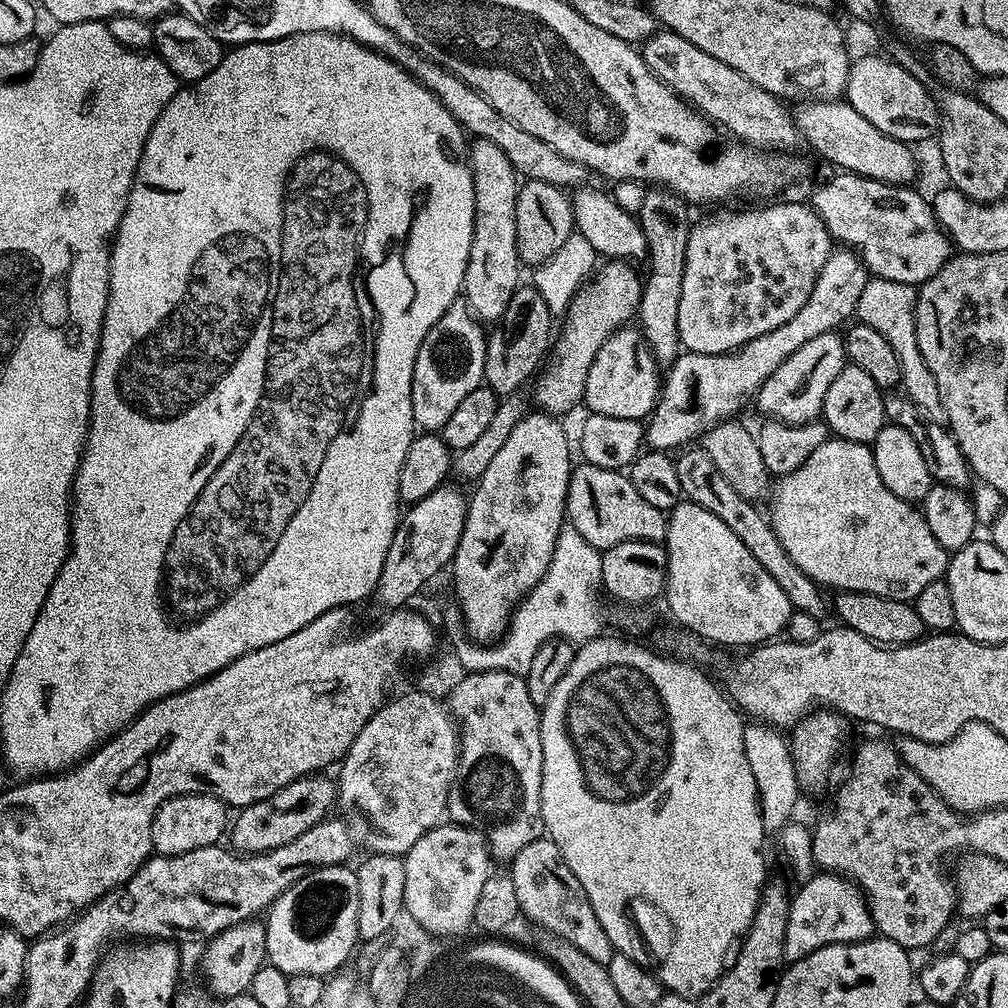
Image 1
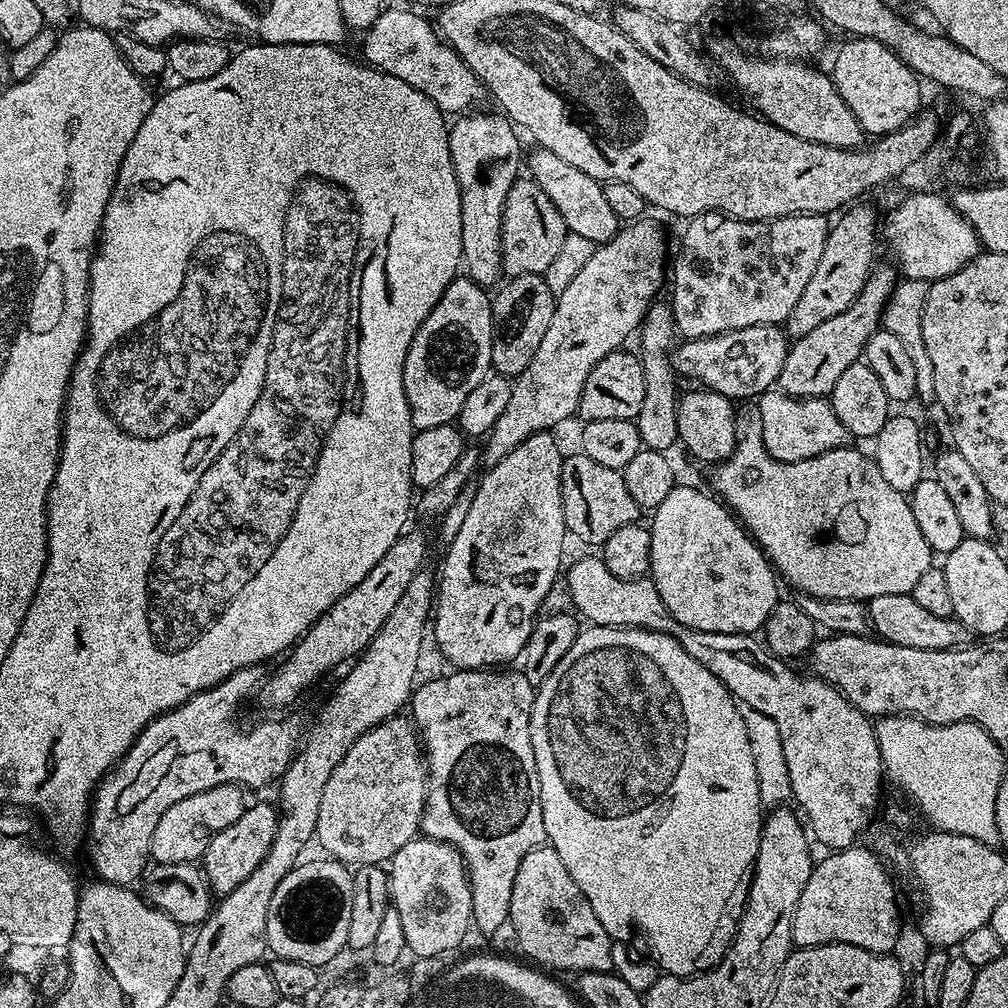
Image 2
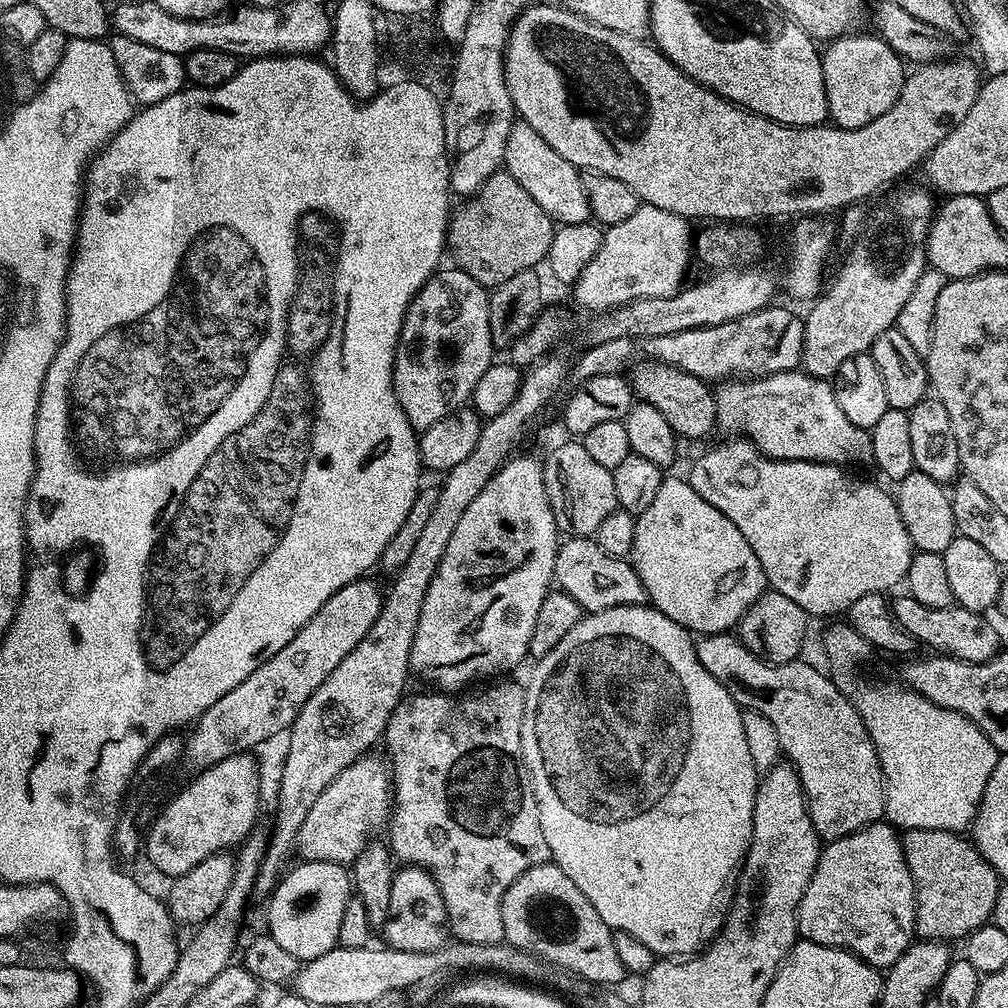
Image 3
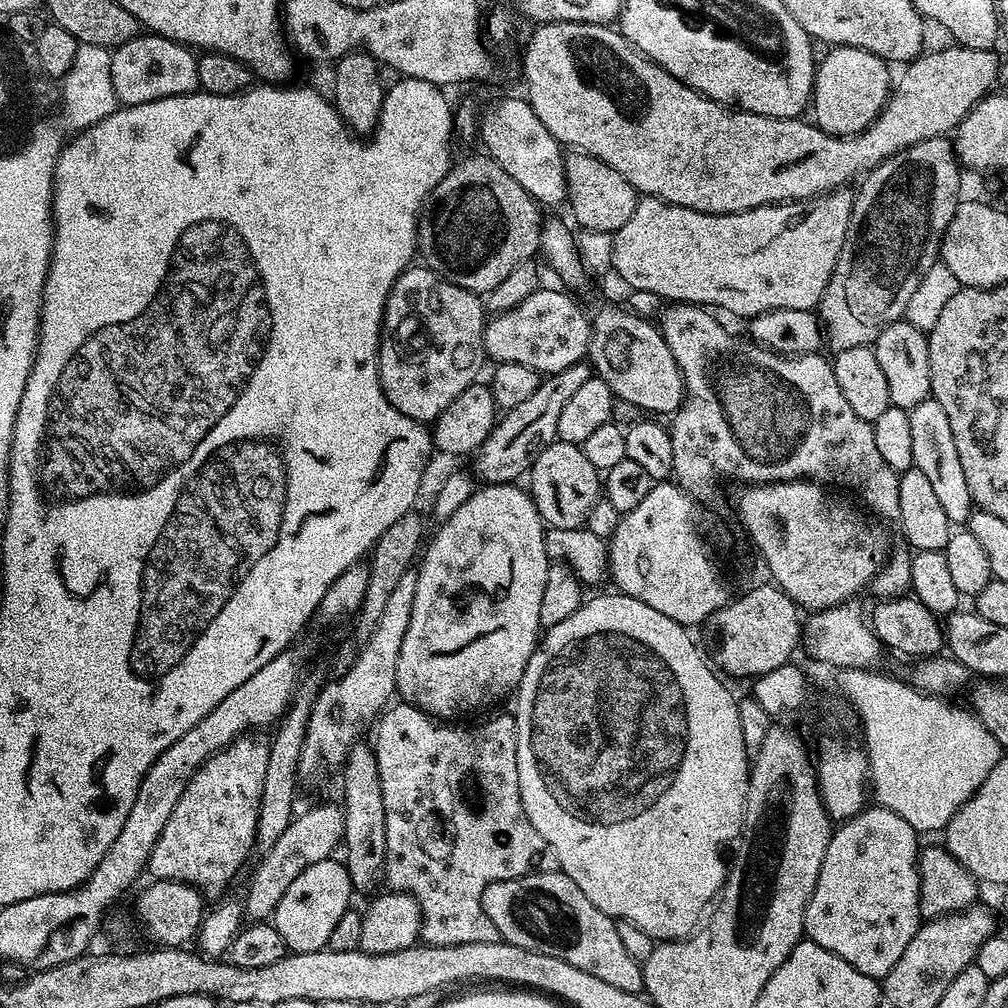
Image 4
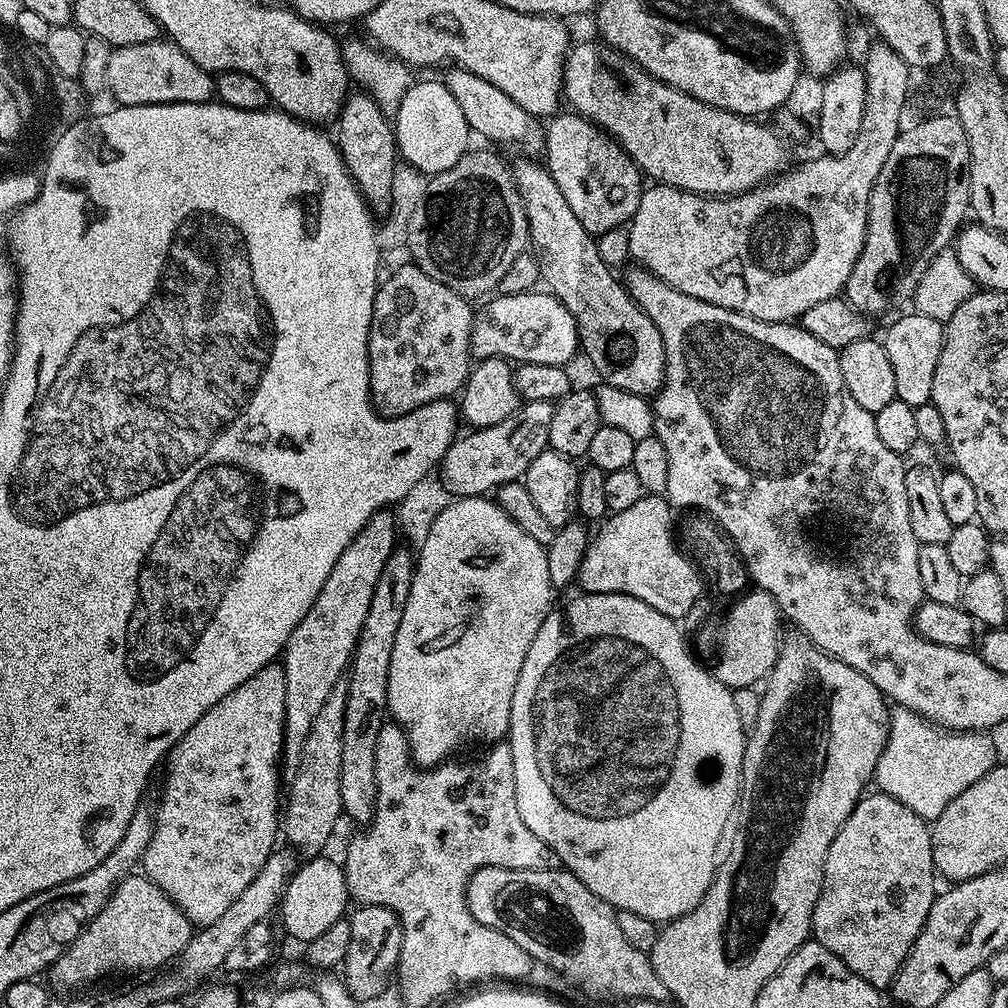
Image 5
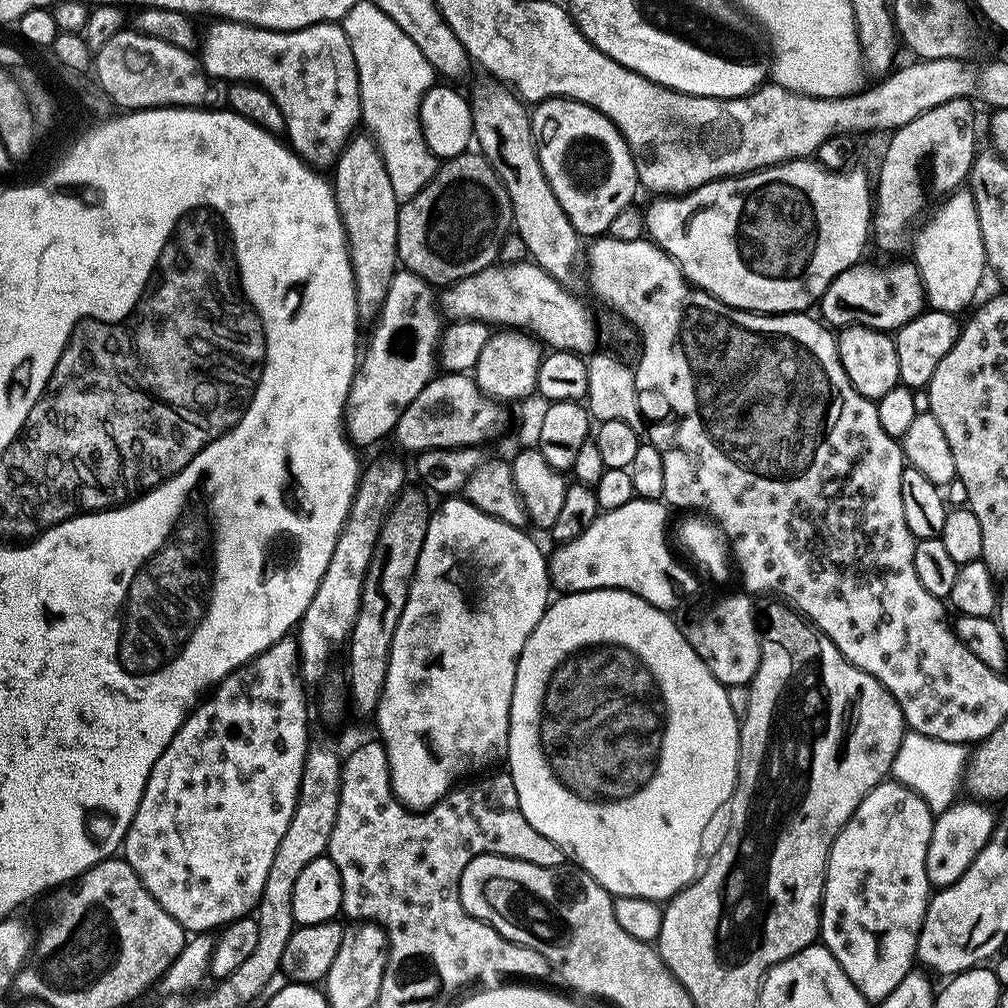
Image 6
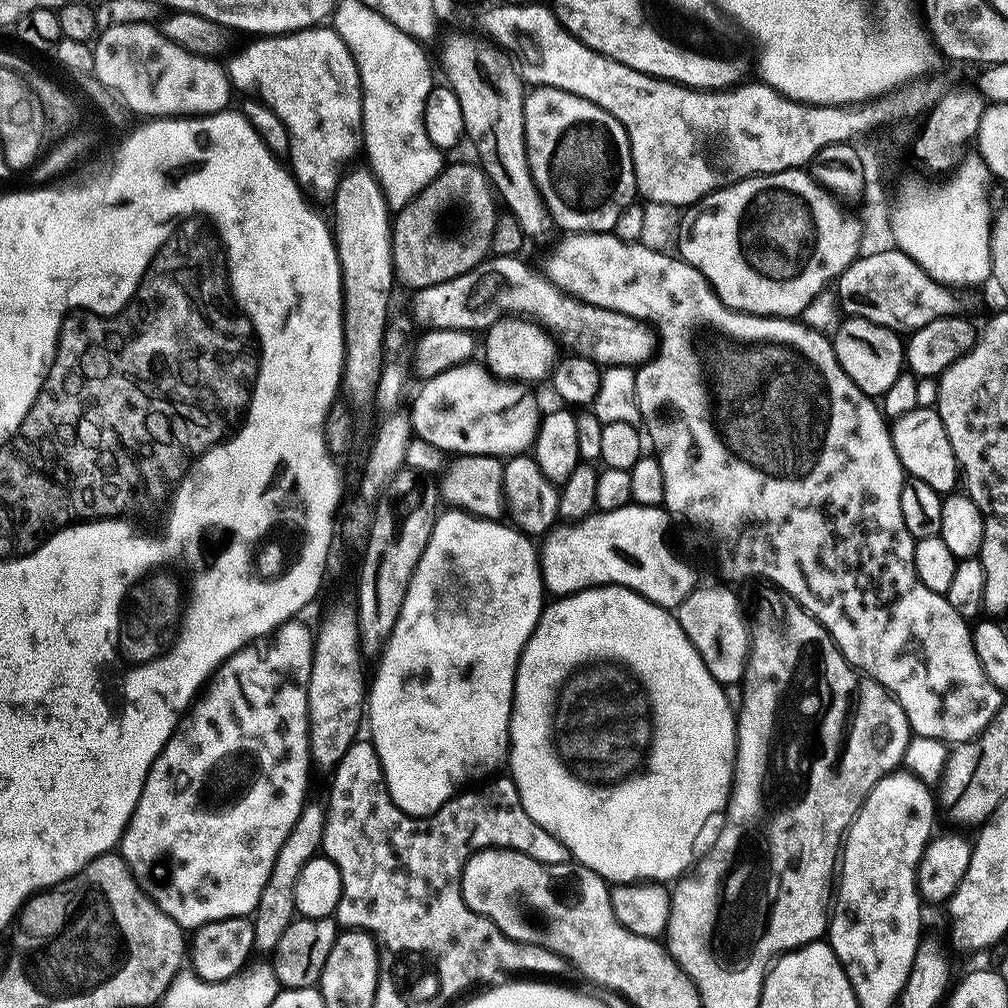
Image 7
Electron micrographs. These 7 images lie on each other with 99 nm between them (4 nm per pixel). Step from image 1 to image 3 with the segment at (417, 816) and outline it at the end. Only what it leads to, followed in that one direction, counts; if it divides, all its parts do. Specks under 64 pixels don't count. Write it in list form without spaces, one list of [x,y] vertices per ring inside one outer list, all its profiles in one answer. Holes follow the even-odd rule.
[[[376,754],[361,756],[318,794],[314,806],[310,806],[310,814],[302,822],[302,830],[296,835],[294,852],[301,861],[351,865],[375,837],[372,835],[389,823],[394,803],[392,773],[389,765],[381,757],[380,760]]]

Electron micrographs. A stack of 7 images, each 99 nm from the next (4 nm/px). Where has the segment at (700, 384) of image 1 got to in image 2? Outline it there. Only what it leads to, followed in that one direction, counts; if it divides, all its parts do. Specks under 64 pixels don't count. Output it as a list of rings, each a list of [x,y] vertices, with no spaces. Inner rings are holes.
[[[860,202],[849,207],[840,218],[841,220],[837,224],[833,223],[829,227],[828,237],[822,249],[822,258],[819,259],[818,266],[815,267],[814,274],[811,275],[802,298],[798,298],[798,306],[794,306],[794,310],[788,316],[786,332],[789,337],[795,338],[810,334],[810,330],[816,329],[822,322],[830,322],[830,318],[842,314],[842,310],[846,310],[854,302],[854,298],[858,298],[862,286],[868,281],[868,275],[872,273],[874,267],[872,255],[876,252],[876,236],[878,240],[878,220],[876,224],[875,210],[867,208],[864,202]]]

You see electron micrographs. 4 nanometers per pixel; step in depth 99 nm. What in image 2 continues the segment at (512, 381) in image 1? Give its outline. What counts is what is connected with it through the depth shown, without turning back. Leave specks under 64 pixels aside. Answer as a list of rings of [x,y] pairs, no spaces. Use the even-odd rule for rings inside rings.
[[[542,274],[511,277],[508,284],[493,295],[491,362],[497,375],[514,378],[530,364],[542,337],[554,316],[556,294],[550,290]]]

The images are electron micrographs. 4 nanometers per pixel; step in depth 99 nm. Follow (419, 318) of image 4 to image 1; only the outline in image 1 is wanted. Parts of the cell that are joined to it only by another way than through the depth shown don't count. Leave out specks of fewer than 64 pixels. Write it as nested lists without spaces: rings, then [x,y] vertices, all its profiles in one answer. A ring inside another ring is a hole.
[[[457,302],[434,322],[434,326],[422,338],[422,346],[418,346],[418,358],[414,358],[414,378],[410,386],[410,420],[417,429],[428,434],[439,433],[445,426],[450,414],[462,403],[462,398],[470,394],[470,390],[481,387],[485,383],[483,364],[486,362],[487,342],[485,329],[482,330],[481,321],[477,320],[468,309],[467,303]]]

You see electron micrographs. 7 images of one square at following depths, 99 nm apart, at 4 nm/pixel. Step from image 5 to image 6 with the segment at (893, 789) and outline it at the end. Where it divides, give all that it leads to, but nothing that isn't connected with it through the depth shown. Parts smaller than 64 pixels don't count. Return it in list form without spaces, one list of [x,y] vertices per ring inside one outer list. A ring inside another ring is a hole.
[[[908,730],[890,772],[897,784],[904,784],[911,792],[917,792],[932,807],[933,813],[939,814],[957,803],[956,791],[962,788],[969,763],[970,752],[965,745],[942,742]]]

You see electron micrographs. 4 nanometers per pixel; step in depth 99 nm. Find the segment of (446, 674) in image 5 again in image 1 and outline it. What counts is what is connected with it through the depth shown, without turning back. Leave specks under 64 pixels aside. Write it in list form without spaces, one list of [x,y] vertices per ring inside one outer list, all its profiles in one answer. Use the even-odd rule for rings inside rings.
[[[539,410],[529,411],[514,426],[510,438],[490,462],[486,474],[475,481],[473,496],[469,497],[466,522],[458,550],[450,565],[455,599],[464,615],[468,635],[476,642],[495,642],[508,629],[509,619],[525,594],[534,590],[554,558],[554,546],[560,529],[566,524],[568,479],[574,467],[574,458],[567,452],[566,437],[561,421]]]

